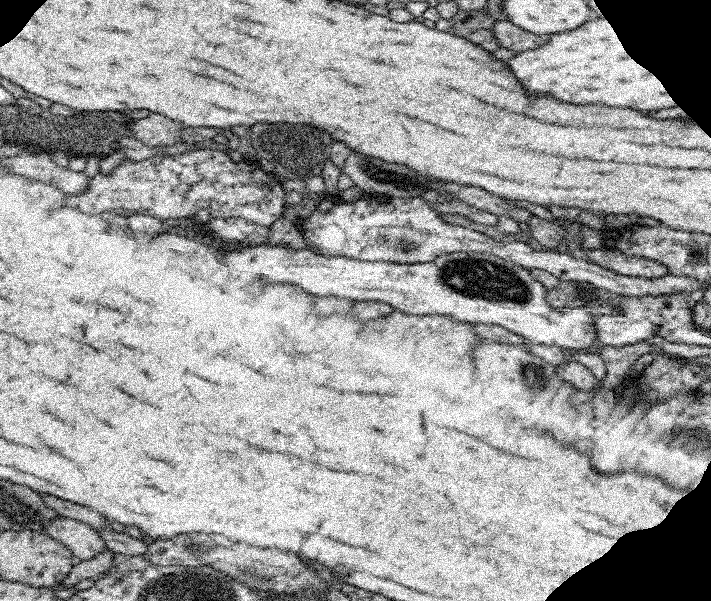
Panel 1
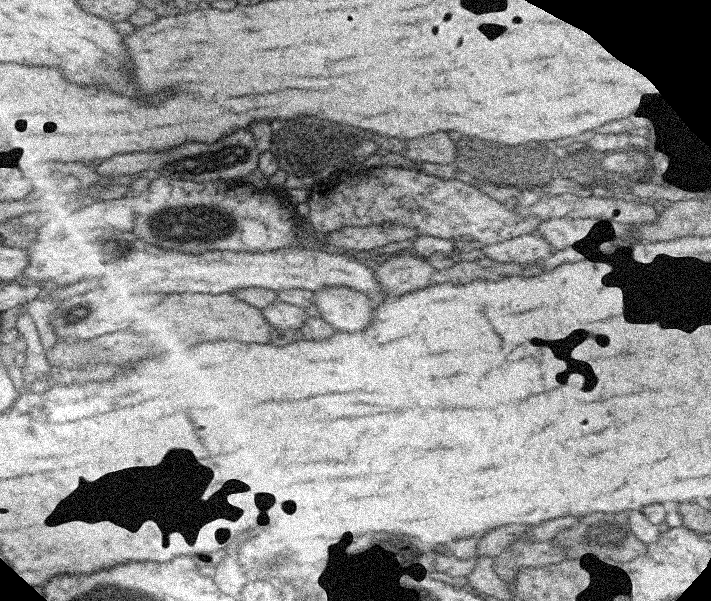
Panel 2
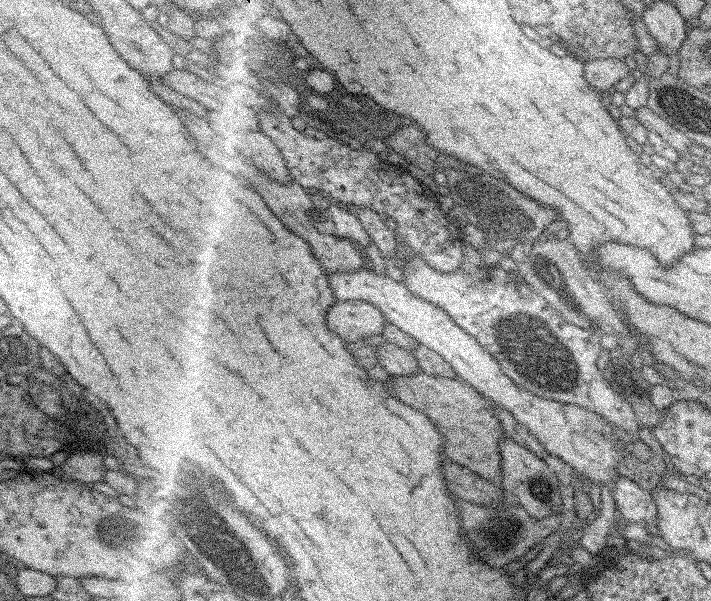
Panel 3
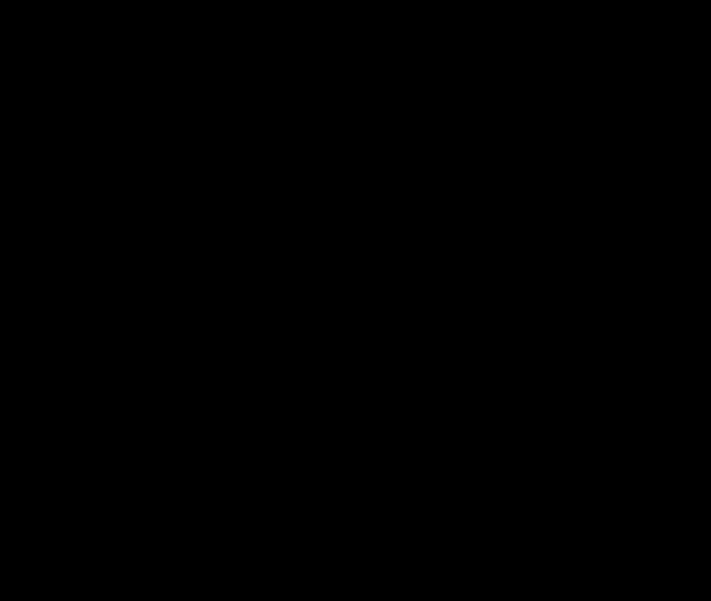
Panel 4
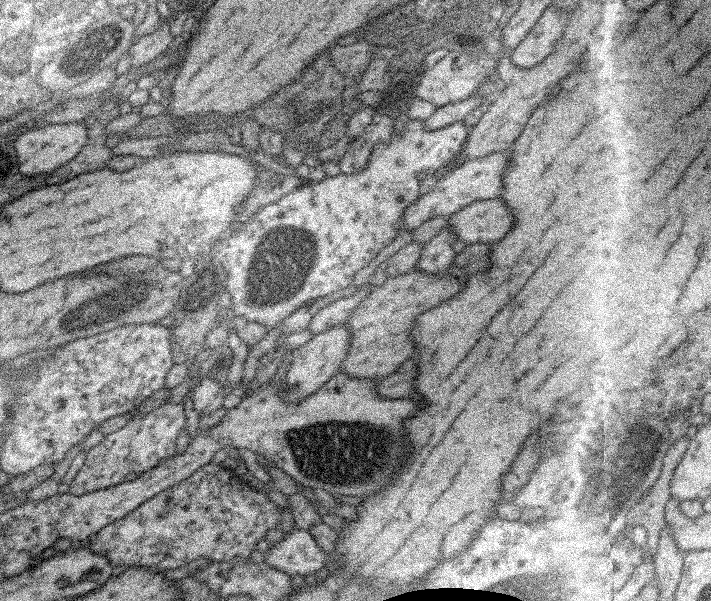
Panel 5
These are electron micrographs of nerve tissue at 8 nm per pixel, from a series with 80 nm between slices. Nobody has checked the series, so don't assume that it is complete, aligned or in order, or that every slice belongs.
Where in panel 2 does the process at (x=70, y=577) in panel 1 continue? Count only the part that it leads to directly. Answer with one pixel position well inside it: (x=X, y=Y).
(x=482, y=578)

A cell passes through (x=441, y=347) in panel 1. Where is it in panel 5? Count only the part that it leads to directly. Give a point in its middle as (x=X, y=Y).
(x=381, y=327)

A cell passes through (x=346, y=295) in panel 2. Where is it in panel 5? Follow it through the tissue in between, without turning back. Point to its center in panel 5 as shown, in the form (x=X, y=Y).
(x=486, y=221)

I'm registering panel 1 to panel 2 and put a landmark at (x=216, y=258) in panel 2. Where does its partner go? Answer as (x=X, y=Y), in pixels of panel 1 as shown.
(x=365, y=269)

